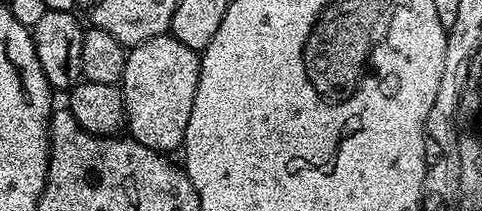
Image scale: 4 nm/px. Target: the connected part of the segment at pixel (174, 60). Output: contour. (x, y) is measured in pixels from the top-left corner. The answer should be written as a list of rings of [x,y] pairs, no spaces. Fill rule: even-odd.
[[[170,33],[153,36],[153,40],[145,40],[127,50],[121,83],[123,117],[126,133],[134,138],[137,144],[145,144],[145,148],[160,152],[178,151],[182,147],[185,128],[189,128],[189,116],[193,112],[193,96],[197,96],[200,57],[200,51],[185,48],[185,44],[171,37]]]

